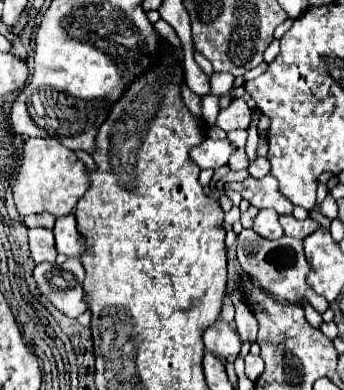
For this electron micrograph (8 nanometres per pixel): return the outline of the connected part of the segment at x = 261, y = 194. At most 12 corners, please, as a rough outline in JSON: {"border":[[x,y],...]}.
{"border":[[270,174],[224,184],[256,208],[292,214]]}

